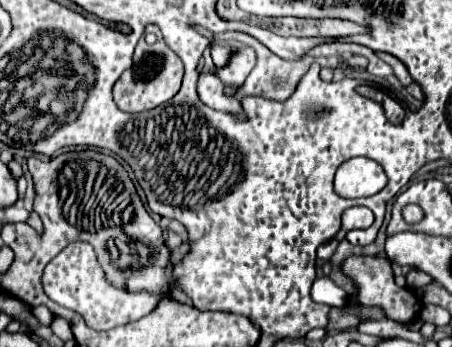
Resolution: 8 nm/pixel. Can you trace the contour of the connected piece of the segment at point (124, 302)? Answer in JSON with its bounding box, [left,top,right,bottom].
[41,241,167,331]

